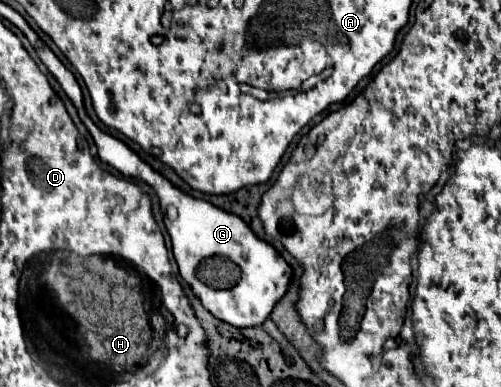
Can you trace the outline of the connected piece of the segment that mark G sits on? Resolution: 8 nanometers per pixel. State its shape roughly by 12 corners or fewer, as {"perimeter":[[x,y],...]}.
{"perimeter":[[40,60],[98,156],[146,182],[180,276],[218,320],[260,326],[292,270],[248,224],[176,188],[86,114],[74,74]]}

